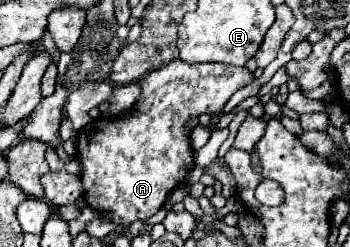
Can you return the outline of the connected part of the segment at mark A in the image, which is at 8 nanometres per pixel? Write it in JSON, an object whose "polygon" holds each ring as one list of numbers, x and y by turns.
{"polygon":[[175,59,173,63,141,77,141,97,135,103,137,111,129,119,97,119,79,131,77,151,85,203,97,211,111,213,113,223,121,223,125,227,137,219,149,219,155,215,161,209,165,197,185,181,189,169,193,167,193,149,189,143,189,133,183,127,185,121,201,113,219,113,229,97,251,81,253,73,247,67,231,67,223,63,183,63,181,59]]}

